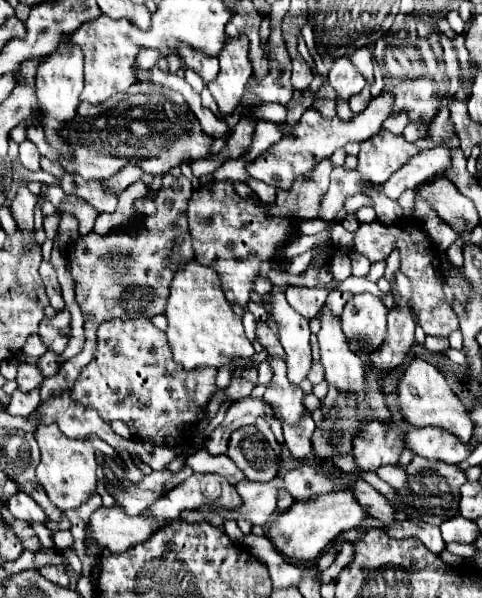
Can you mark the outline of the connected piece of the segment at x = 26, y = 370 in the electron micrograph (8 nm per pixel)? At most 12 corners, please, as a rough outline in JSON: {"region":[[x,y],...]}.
{"region":[[18,364],[18,390],[42,386],[38,364]]}

